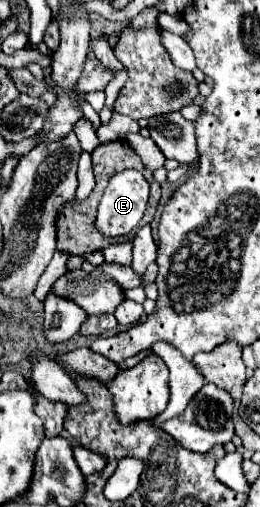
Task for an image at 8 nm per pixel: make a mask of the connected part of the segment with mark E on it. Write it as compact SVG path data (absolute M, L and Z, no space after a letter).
M124 169L120 173L116 173L102 199L100 199L100 207L98 207L98 215L94 221L94 227L104 235L104 237L124 237L128 235L144 217L144 209L150 197L150 183L144 179L144 175L136 169Z

